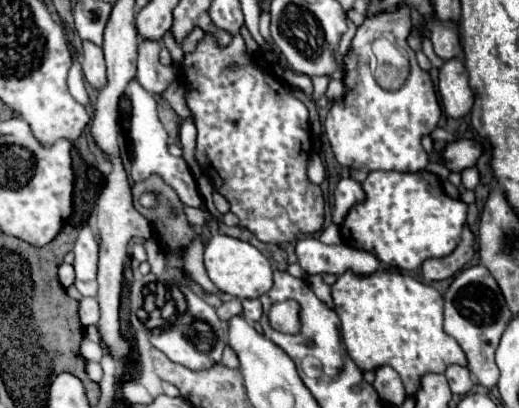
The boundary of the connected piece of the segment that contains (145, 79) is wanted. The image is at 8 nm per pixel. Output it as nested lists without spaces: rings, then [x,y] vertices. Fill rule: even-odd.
[[[139,39],[139,57],[137,57],[137,81],[151,93],[163,93],[173,81],[173,67],[159,63],[159,41]]]

